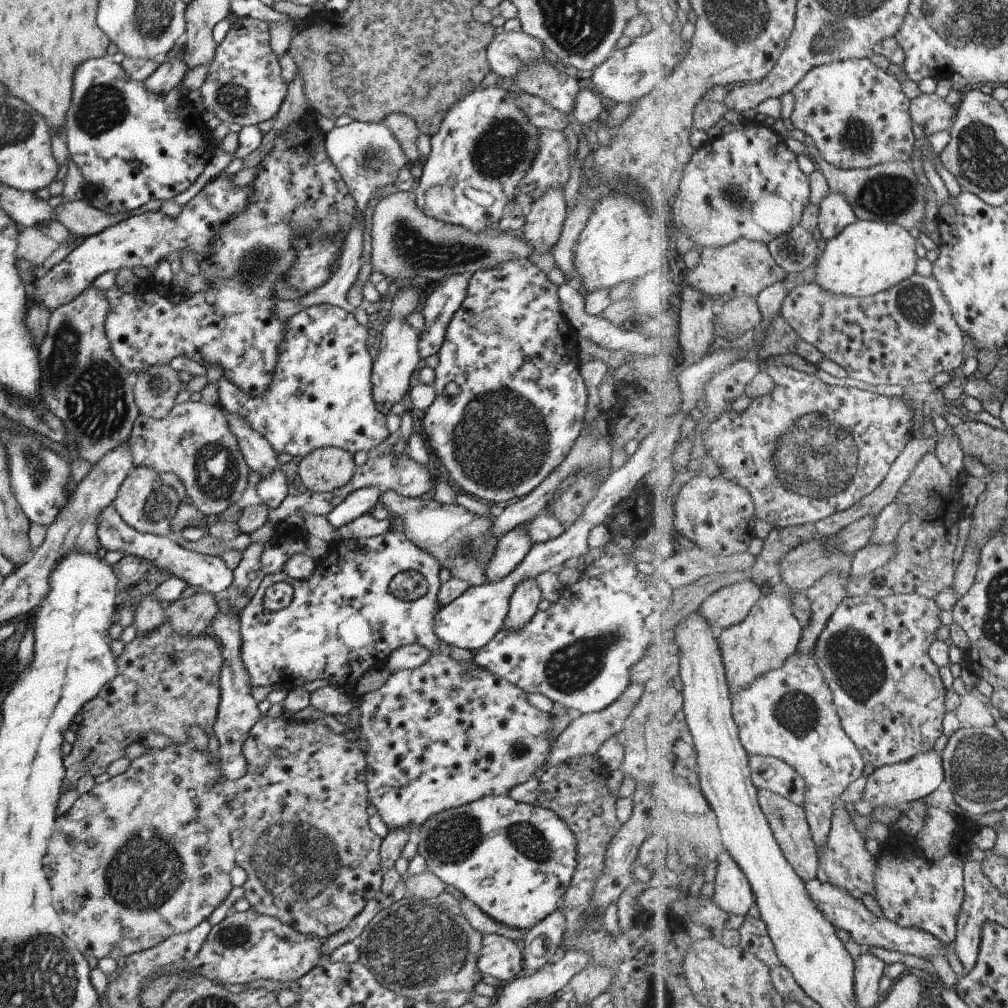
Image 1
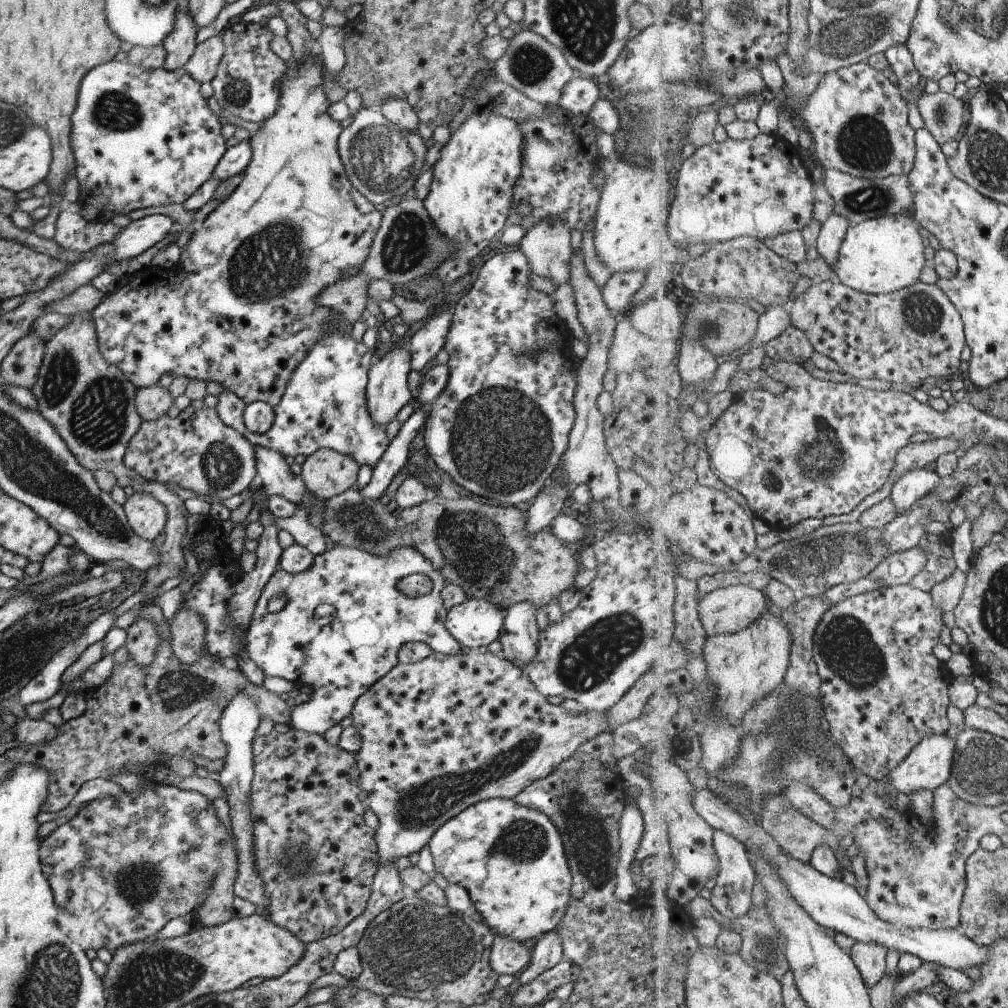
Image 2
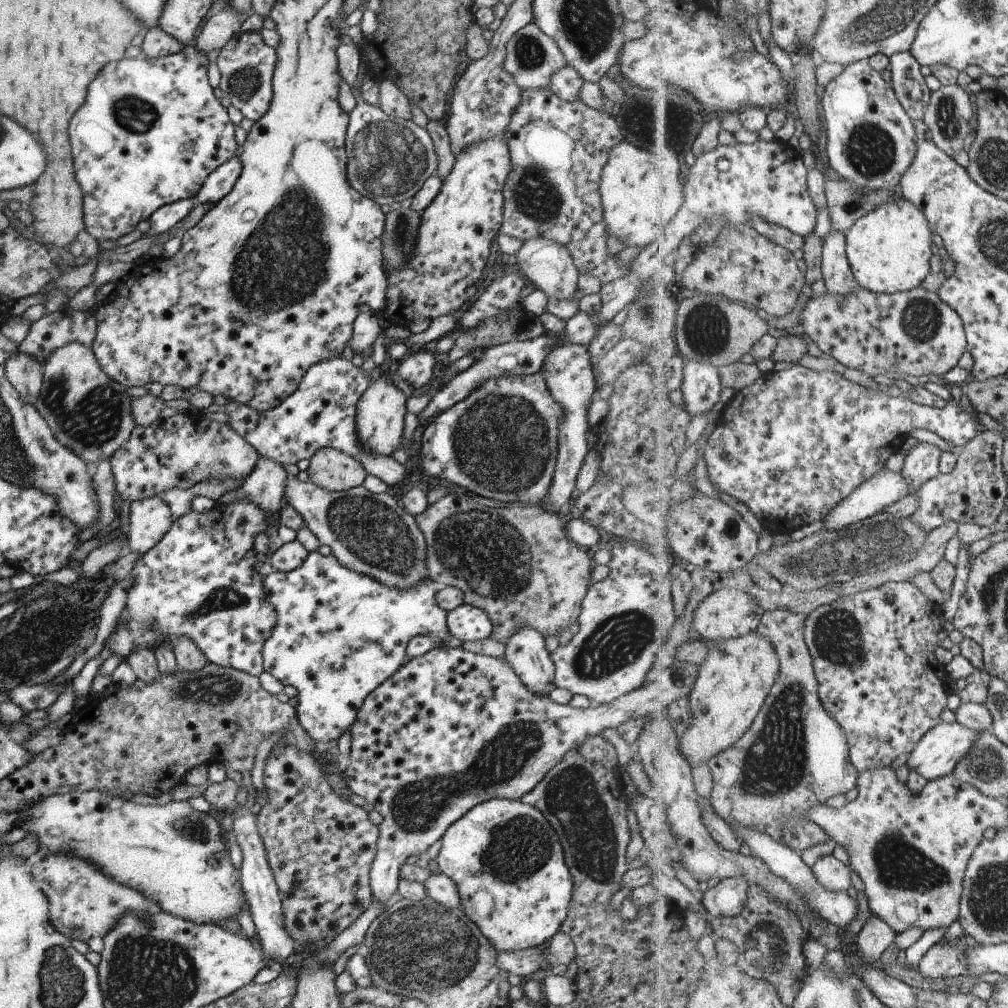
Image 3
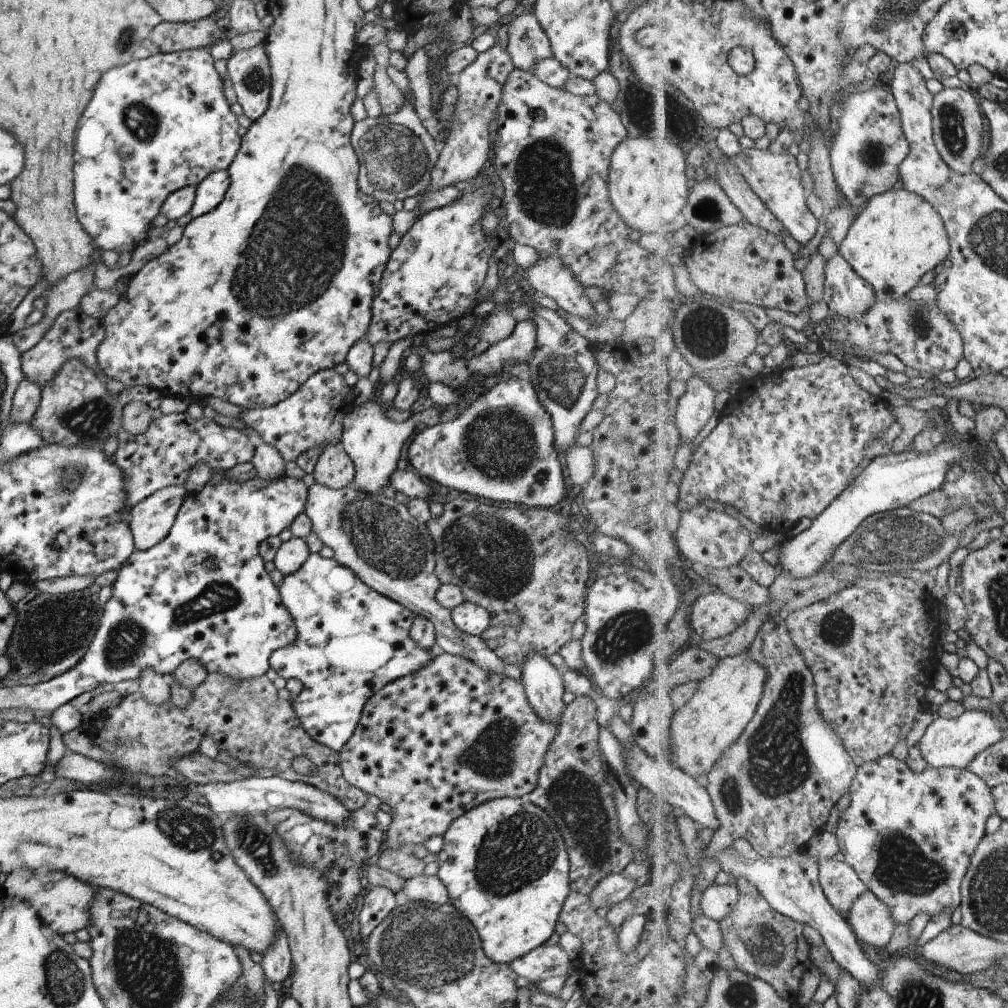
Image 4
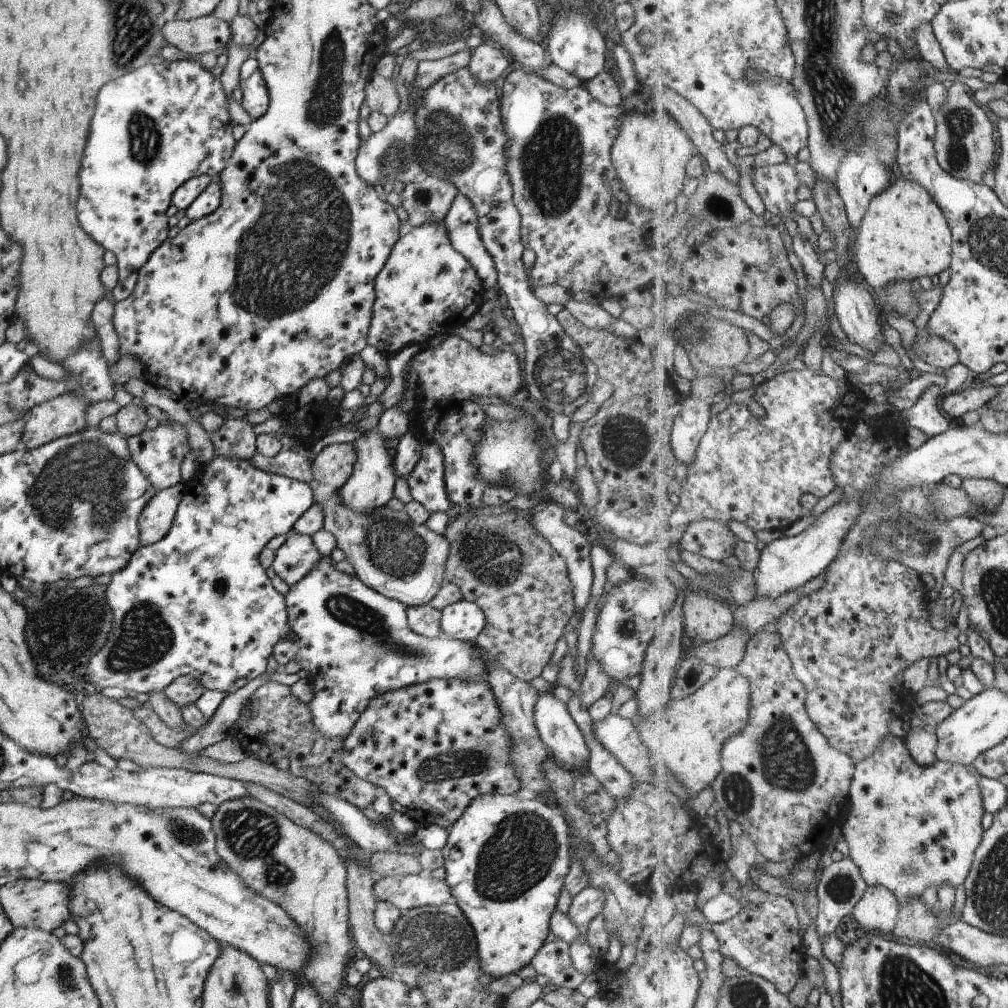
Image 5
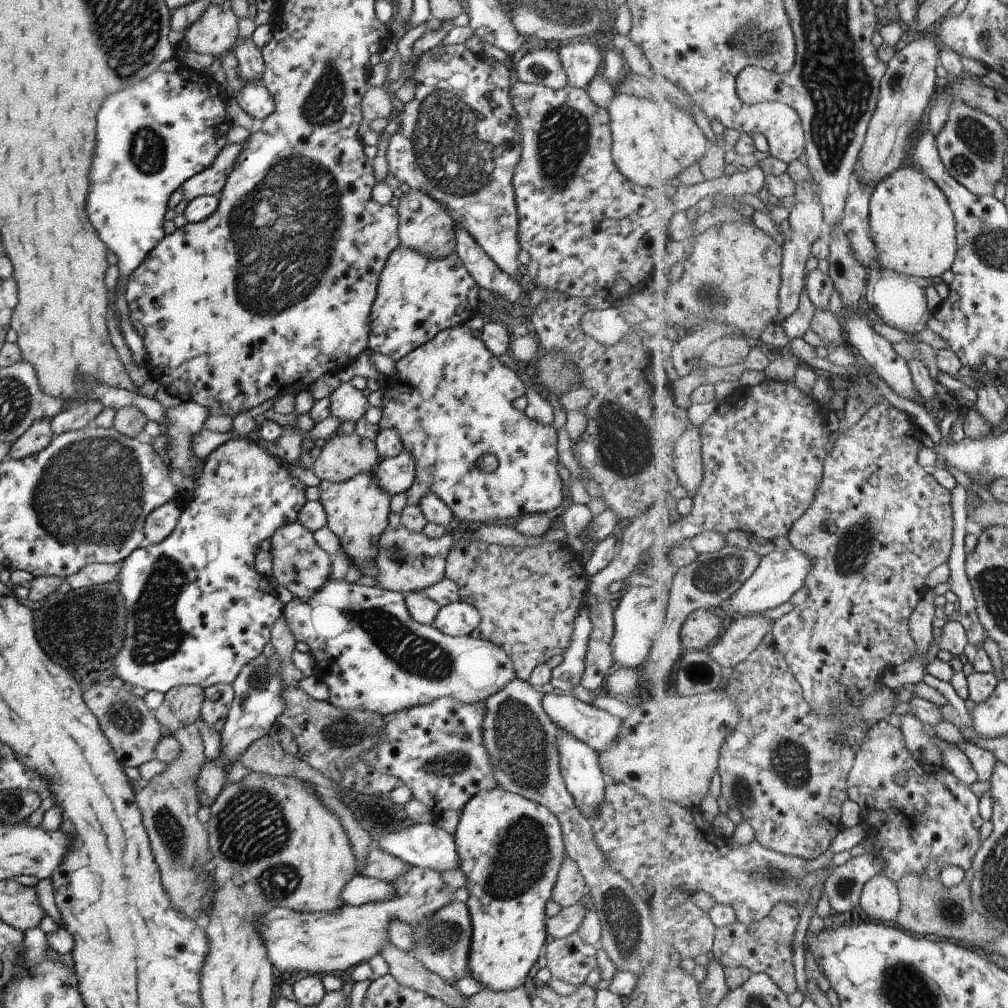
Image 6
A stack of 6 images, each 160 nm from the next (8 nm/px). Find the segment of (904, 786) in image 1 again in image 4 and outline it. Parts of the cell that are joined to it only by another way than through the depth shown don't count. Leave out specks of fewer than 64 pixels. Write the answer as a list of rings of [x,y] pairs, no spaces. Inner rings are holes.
[[[966,710],[959,718],[950,719],[941,716],[933,718],[918,744],[929,766],[967,769],[980,752],[1002,739],[1001,729],[999,718],[995,718],[991,712]]]

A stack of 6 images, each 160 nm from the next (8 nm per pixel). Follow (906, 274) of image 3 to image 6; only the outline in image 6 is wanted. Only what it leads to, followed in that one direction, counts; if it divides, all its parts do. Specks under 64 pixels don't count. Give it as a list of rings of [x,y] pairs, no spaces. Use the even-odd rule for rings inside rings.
[[[915,166],[900,168],[883,179],[870,200],[870,227],[880,252],[880,264],[886,269],[939,281],[951,269],[958,255],[958,224],[947,195],[942,188]]]

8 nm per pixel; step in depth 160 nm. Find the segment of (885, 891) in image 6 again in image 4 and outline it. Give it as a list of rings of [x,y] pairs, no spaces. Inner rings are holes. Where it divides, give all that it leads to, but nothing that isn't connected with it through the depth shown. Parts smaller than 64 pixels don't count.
[[[871,889],[855,900],[846,917],[858,938],[875,948],[887,946],[897,926],[890,906]]]

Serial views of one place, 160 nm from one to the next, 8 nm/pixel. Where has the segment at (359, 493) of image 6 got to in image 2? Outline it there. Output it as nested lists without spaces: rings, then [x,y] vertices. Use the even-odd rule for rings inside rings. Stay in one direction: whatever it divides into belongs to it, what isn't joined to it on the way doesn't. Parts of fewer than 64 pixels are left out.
[[[397,347],[391,349],[376,364],[369,367],[365,389],[366,409],[374,424],[383,430],[411,398],[409,388],[407,388],[407,374],[410,371],[409,363],[410,356],[408,352]]]

